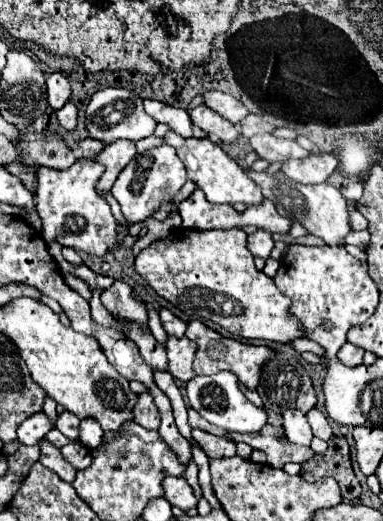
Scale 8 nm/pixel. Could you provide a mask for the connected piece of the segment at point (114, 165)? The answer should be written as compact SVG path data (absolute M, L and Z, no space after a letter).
M117 140L113 144L107 144L97 156L95 160L99 164L105 166L105 172L97 184L97 192L107 200L107 204L111 206L111 210L119 208L117 200L111 196L111 186L115 182L115 178L119 176L119 172L135 158L135 144L129 140Z

